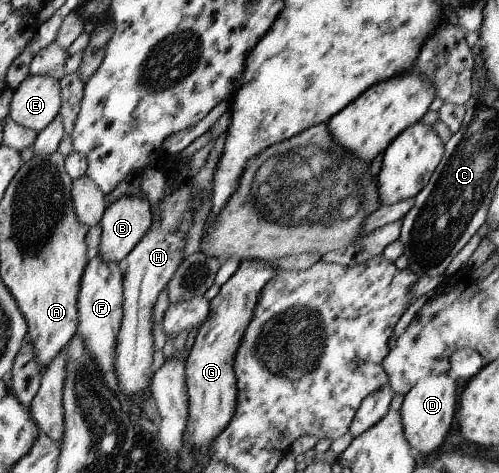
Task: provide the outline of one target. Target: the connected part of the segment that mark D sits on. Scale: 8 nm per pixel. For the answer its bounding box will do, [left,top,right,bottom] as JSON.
[399,373,459,456]

